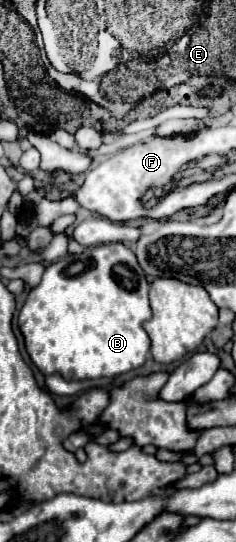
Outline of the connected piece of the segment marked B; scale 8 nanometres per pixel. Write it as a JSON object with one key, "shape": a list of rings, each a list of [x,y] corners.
{"shape":[[[111,242],[111,244],[101,244],[101,246],[93,246],[93,248],[87,248],[83,250],[81,254],[67,254],[65,258],[57,260],[57,262],[51,262],[47,268],[45,268],[45,274],[43,274],[43,280],[39,286],[31,288],[31,292],[27,294],[27,300],[19,312],[19,330],[25,338],[25,350],[27,354],[31,356],[33,364],[47,376],[47,374],[55,374],[59,372],[65,380],[93,380],[93,378],[111,378],[111,376],[117,376],[117,374],[123,374],[123,372],[129,372],[133,368],[139,368],[145,358],[147,358],[147,352],[149,352],[149,336],[143,328],[145,320],[151,318],[151,308],[149,308],[149,300],[147,300],[147,280],[145,280],[145,274],[143,274],[143,268],[139,266],[137,258],[135,258],[135,252],[125,246],[123,242]]]}

